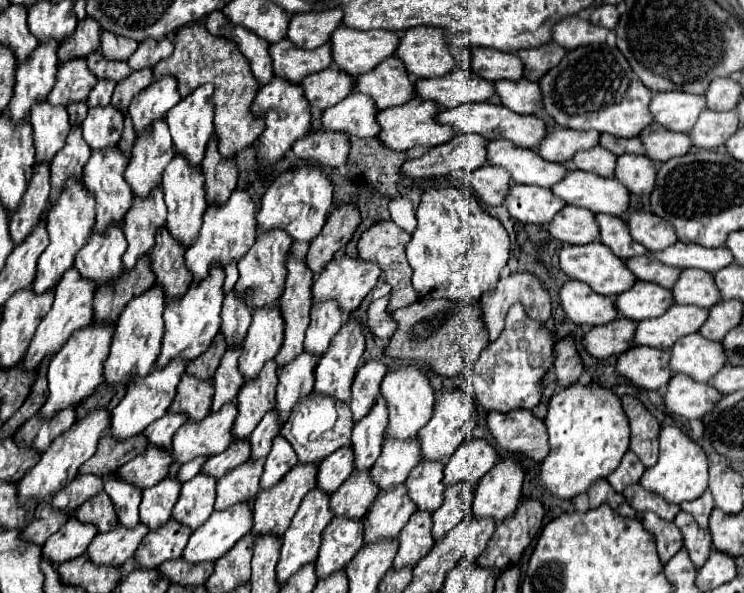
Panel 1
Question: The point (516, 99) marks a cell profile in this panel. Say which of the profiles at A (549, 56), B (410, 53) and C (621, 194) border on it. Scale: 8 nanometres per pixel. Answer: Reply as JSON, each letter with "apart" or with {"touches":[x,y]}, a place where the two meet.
{"A":{"touches":[529,80]},"B":"apart","C":"apart"}

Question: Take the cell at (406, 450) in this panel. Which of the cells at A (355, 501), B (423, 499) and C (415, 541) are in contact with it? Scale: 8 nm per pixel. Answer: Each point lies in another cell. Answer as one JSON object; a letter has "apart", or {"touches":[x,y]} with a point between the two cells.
{"A":{"touches":[373,481]},"B":{"touches":[411,471]},"C":"apart"}

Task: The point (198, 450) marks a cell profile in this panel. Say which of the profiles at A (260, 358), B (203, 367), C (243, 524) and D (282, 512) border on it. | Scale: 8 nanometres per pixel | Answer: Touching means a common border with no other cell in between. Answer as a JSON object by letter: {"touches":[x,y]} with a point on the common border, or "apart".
{"A":"apart","B":"apart","C":"apart","D":"apart"}

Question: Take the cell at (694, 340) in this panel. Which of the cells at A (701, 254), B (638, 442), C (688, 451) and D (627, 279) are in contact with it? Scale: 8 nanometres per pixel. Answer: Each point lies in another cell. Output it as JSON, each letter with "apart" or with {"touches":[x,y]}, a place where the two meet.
{"A":"apart","B":"apart","C":"apart","D":"apart"}

